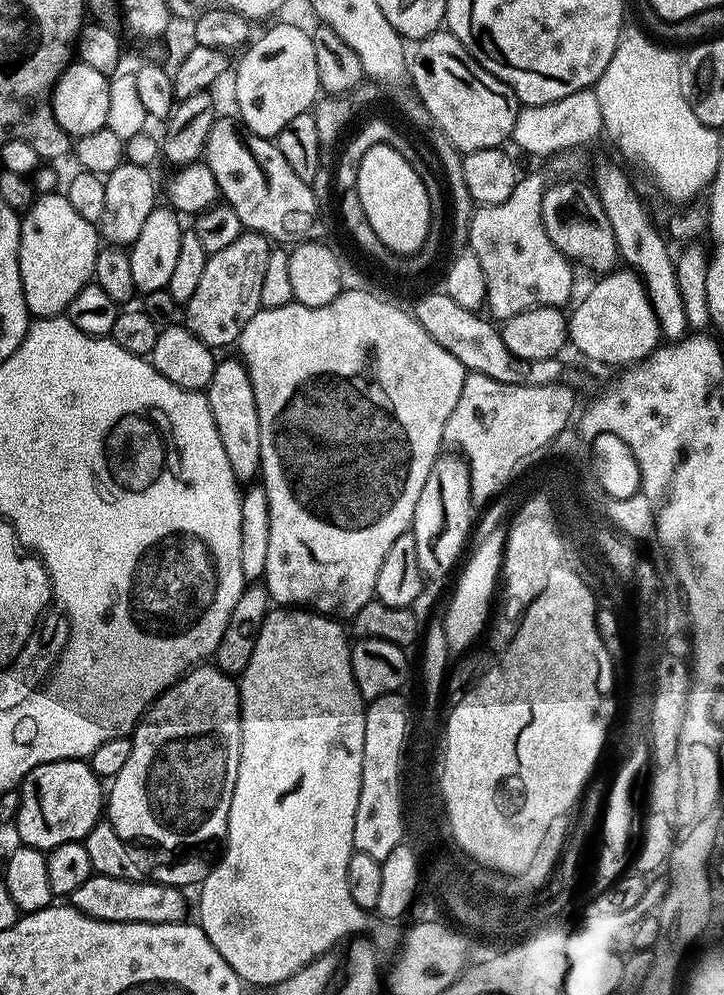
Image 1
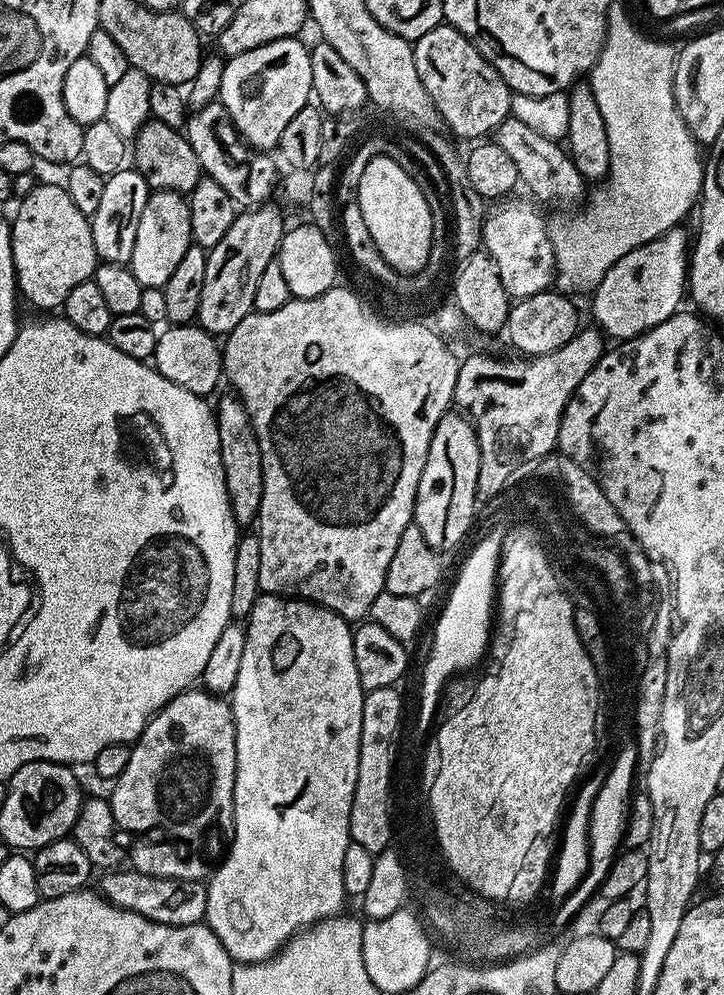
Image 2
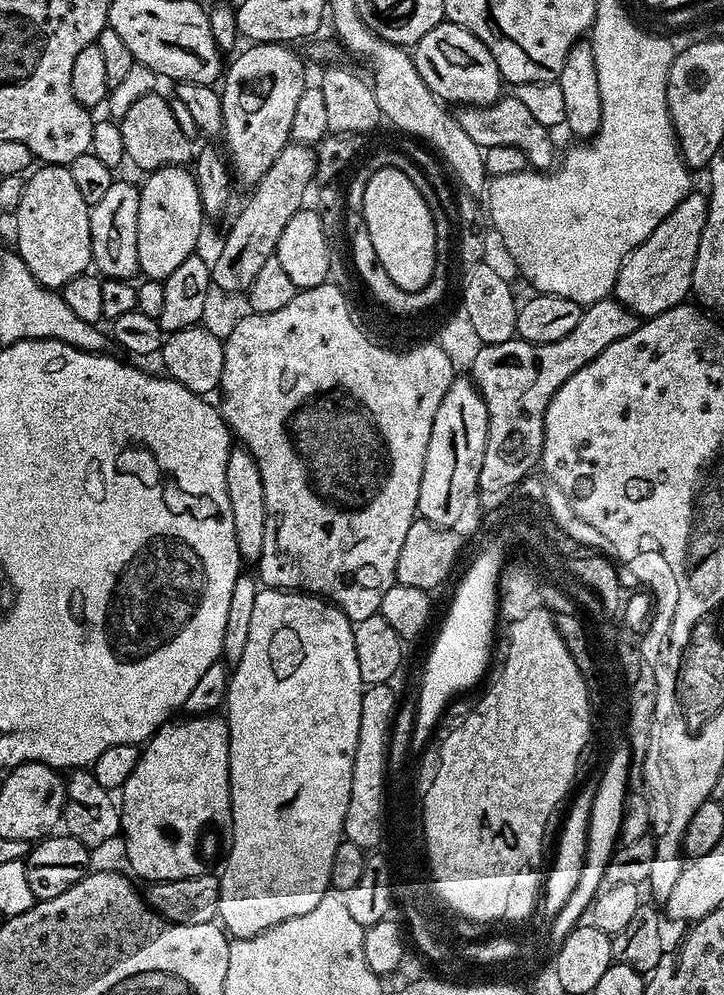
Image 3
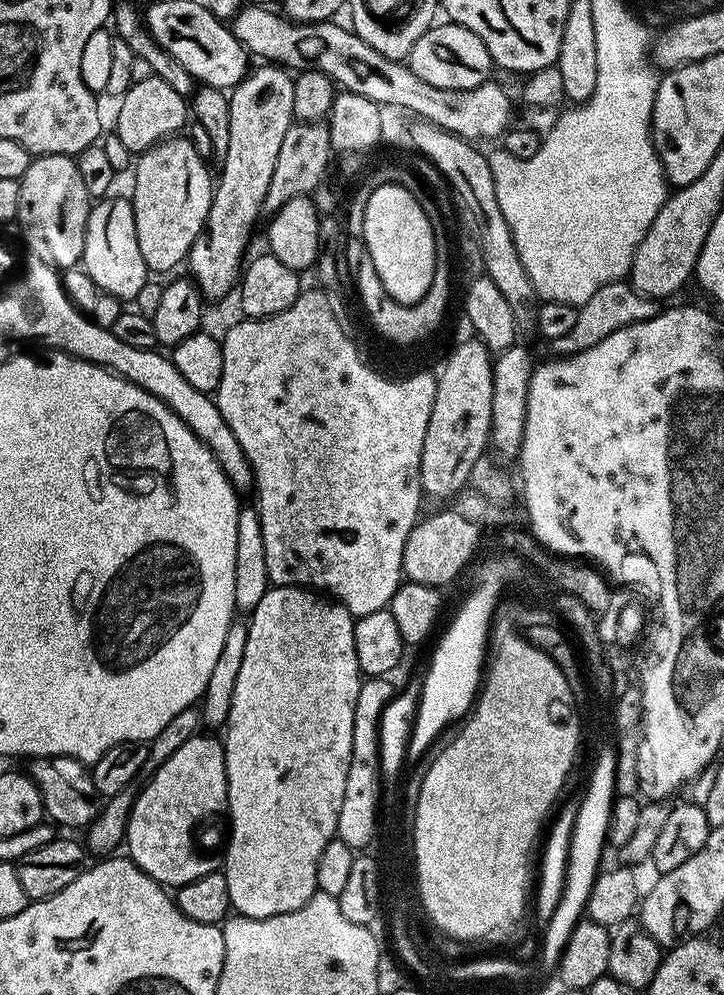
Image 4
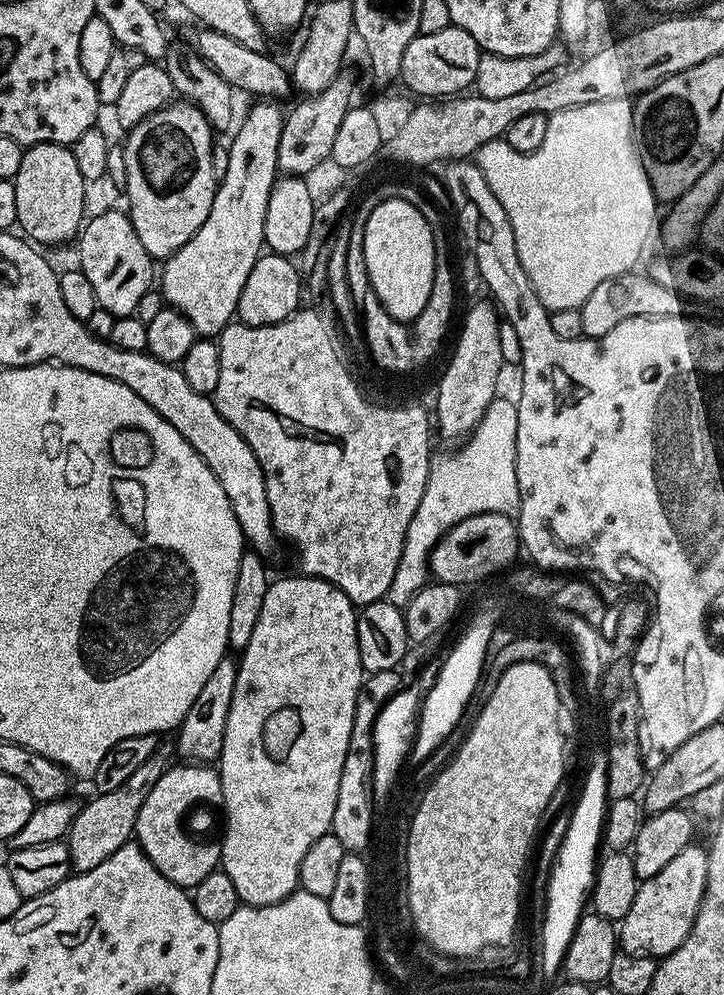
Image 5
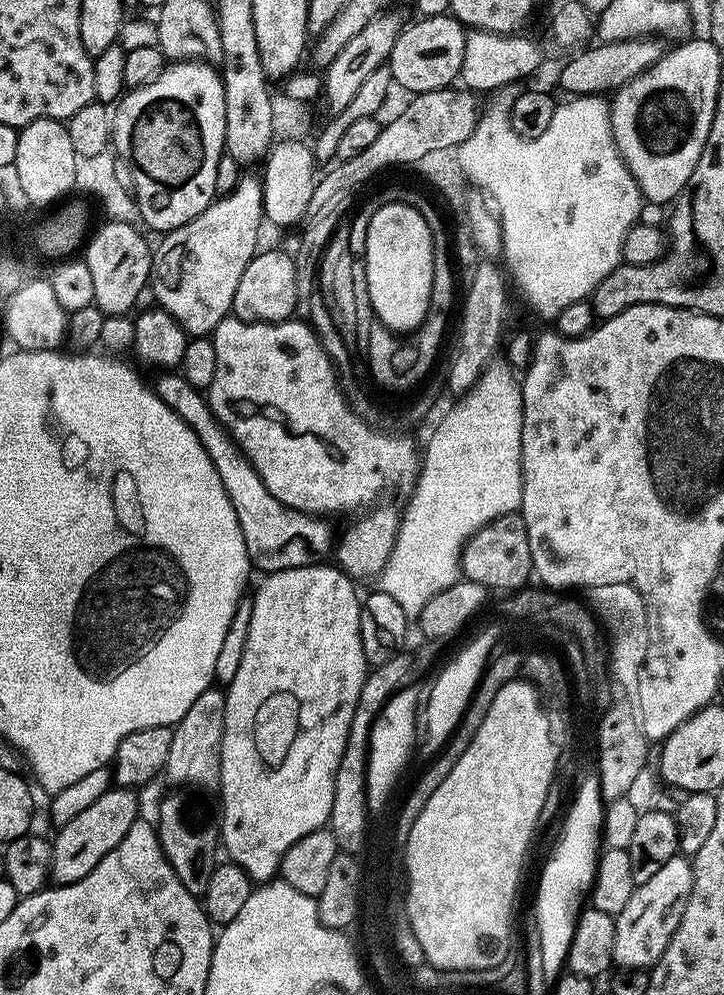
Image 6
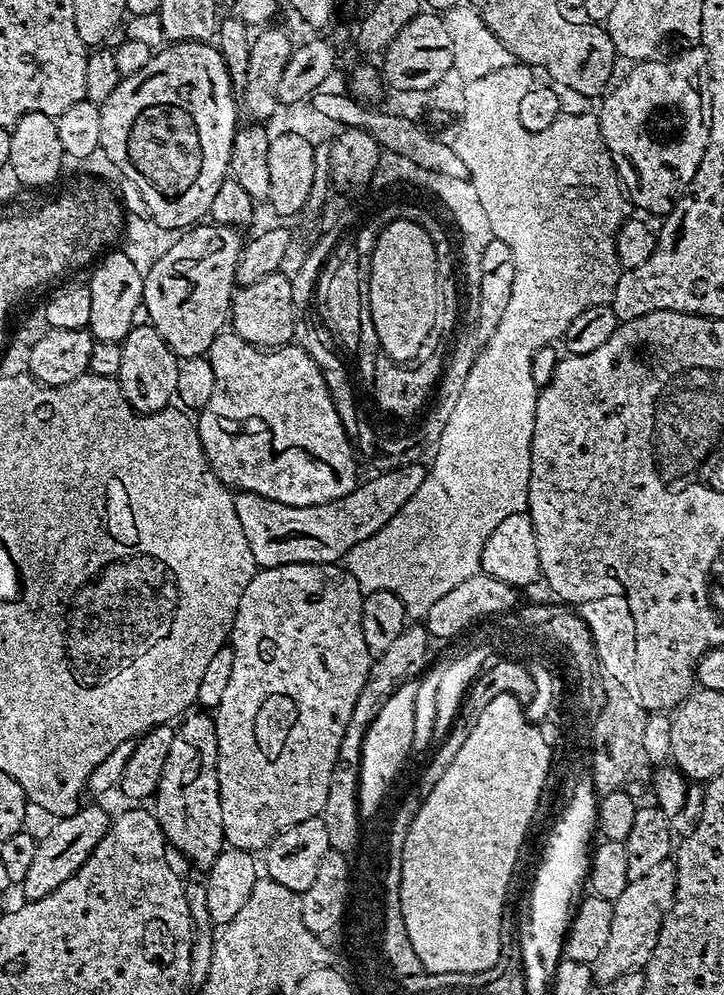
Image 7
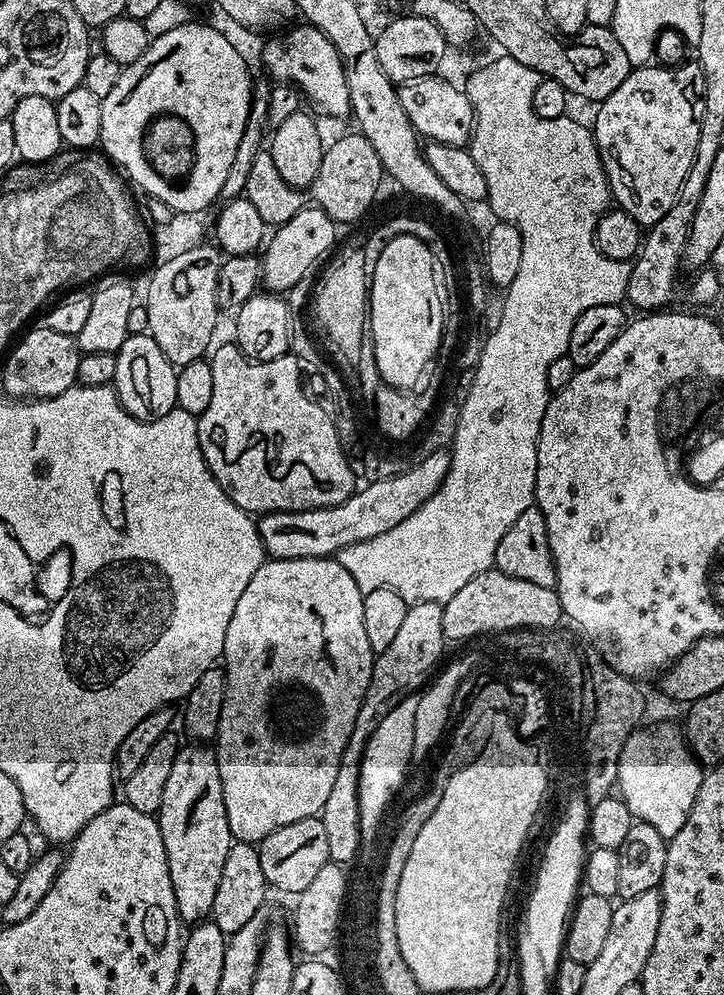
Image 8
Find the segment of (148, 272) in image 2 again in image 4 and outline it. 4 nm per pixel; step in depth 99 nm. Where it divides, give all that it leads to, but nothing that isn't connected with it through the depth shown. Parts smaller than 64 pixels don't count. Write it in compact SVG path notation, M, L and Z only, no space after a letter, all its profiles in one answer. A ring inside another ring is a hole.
M184 134L160 140L134 160L136 181L132 184L130 201L137 228L138 247L149 273L168 272L185 263L188 251L198 234L204 231L212 205L214 176L204 165L205 157Z

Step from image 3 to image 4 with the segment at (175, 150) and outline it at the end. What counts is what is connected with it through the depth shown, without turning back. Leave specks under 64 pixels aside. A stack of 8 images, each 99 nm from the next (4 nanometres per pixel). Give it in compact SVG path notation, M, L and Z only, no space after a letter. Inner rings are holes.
M156 75L133 80L126 94L119 97L118 104L114 133L131 154L142 153L158 141L177 135L190 120L189 101Z

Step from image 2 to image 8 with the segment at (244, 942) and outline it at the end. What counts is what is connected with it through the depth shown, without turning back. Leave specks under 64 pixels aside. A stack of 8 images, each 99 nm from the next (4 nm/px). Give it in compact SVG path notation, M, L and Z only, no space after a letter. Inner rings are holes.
M301 556L299 560L268 558L262 566L258 566L258 570L254 570L254 578L250 578L250 582L244 584L242 598L236 600L230 626L226 626L222 657L226 694L222 702L222 718L218 722L214 741L218 774L222 778L222 794L226 802L226 818L230 822L230 830L237 841L265 840L274 830L290 822L319 816L323 812L326 797L330 795L330 790L334 786L334 778L338 775L338 766L342 762L342 754L350 738L350 730L354 730L354 722L358 718L358 710L362 706L362 698L366 694L366 686L370 682L372 673L374 654L370 650L370 641L366 638L366 629L362 623L363 601L364 593L360 591L358 582L350 578L350 574L336 558L318 556Z

